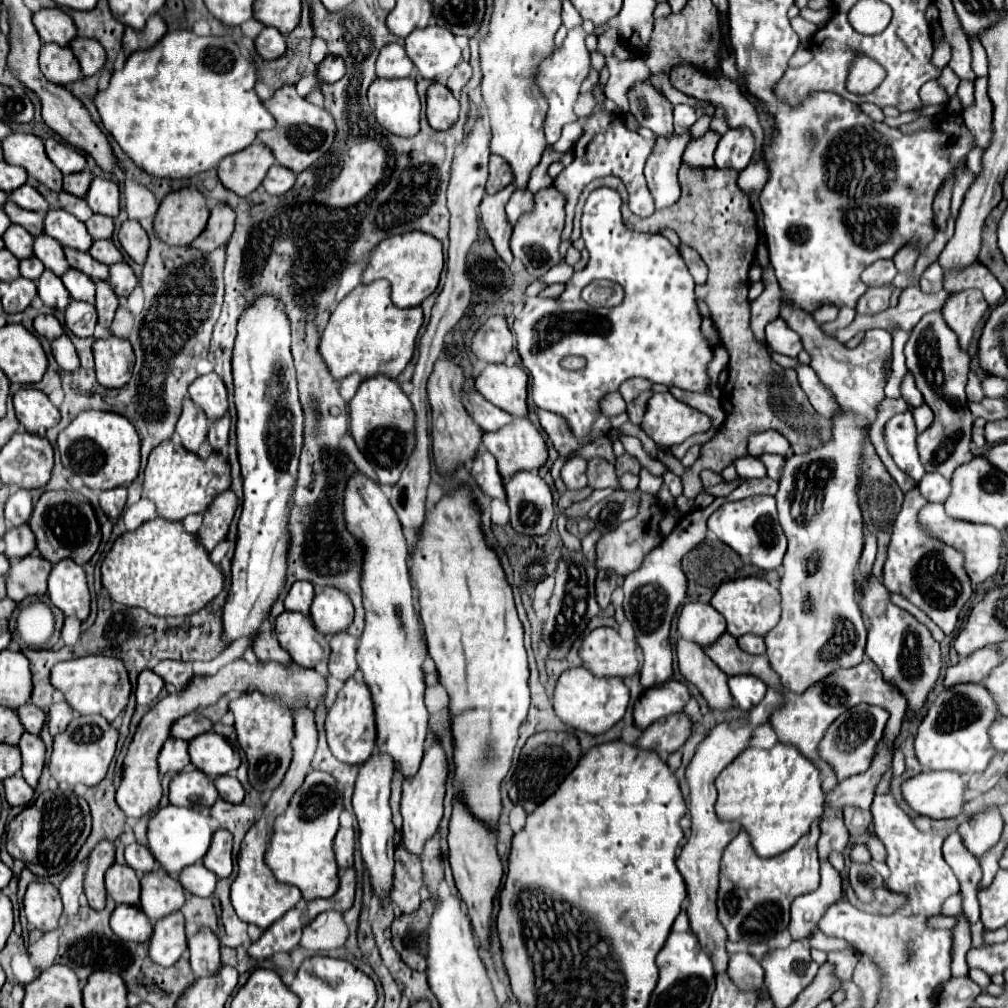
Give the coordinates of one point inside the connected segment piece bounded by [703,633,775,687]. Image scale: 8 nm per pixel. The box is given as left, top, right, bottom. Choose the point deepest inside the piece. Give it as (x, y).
(726, 654)

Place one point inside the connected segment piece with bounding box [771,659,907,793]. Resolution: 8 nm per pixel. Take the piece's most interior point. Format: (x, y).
(802, 722)

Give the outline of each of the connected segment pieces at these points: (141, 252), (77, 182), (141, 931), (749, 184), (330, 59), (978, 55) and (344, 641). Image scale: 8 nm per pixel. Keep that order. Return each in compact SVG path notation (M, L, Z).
M123 221L121 229L117 233L119 243L123 247L123 251L135 261L135 263L143 263L149 251L149 239L147 233L143 231L143 227L139 225L139 221Z
M83 169L81 173L71 173L63 177L63 189L75 197L85 197L91 183L91 171Z
M117 905L111 913L111 929L115 935L123 937L125 941L145 943L151 937L153 923L147 915L135 905Z
M763 157L757 163L749 163L747 169L743 169L739 173L739 179L737 179L739 187L745 193L749 193L749 191L761 191L763 185L765 185L765 181L767 181L767 167L763 163Z
M327 55L319 65L317 65L317 75L323 83L335 83L345 75L345 63L337 55Z
M977 41L971 45L971 51L973 51L973 71L977 77L987 77L987 55L985 55L985 49L983 45Z
M347 631L335 633L329 641L331 657L329 657L329 673L341 681L347 681L357 671L357 637Z

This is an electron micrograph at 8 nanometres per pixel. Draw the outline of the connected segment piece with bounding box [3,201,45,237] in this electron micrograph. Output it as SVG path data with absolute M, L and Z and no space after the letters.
M7 201L3 205L3 211L7 213L7 217L11 219L11 223L17 223L21 227L25 227L33 237L41 235L43 233L43 213L37 213L37 211L27 211L27 209L21 209L19 205L15 205L13 201Z

